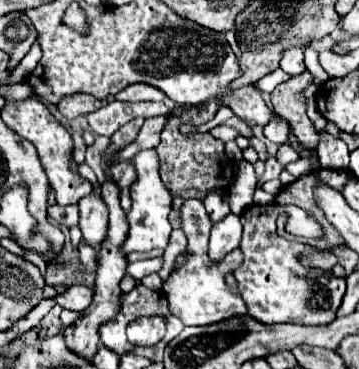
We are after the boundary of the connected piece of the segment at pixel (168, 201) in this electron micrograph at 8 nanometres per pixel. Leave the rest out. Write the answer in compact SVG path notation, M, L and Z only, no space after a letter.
M144 149L132 157L132 163L136 167L136 181L130 185L130 197L132 197L132 211L128 213L128 237L122 243L122 251L150 251L150 249L164 249L168 245L170 237L170 205L172 205L172 193L166 189L158 175L158 153L156 149Z

